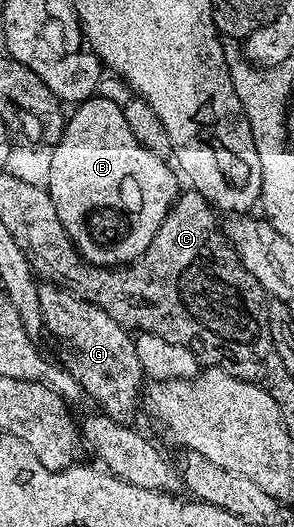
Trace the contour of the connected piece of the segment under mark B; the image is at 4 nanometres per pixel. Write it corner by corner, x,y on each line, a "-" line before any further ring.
102,96
88,98
75,108
78,110
74,114
69,114
61,139
50,149
52,171
48,192
56,207
56,215
60,215
60,223
64,223
64,231
68,231
78,254
89,265
117,267
135,261
148,243
152,243
166,212
179,195
179,174
169,160
148,151
138,142
136,135
128,131
122,105

